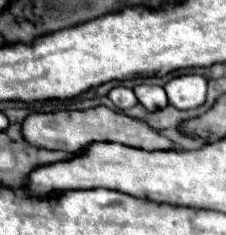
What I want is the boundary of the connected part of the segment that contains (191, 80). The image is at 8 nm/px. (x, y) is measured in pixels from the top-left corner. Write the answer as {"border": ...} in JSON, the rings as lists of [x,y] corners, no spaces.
{"border":[[[179,75],[165,85],[169,103],[177,109],[195,109],[205,103],[207,79],[201,75]]]}

